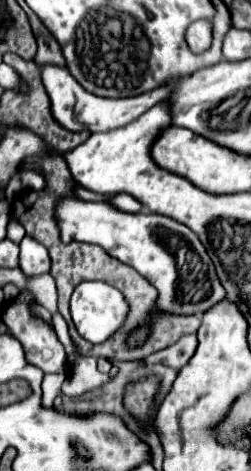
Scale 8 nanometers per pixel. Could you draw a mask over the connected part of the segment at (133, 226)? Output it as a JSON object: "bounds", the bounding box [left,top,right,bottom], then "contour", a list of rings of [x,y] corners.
{"bounds":[56,199,224,315],"contour":[[[62,199],[56,207],[58,227],[64,243],[84,241],[104,247],[106,253],[134,267],[156,289],[156,309],[150,315],[176,313],[176,315],[204,315],[212,305],[224,299],[224,287],[218,281],[212,259],[208,257],[200,239],[186,225],[156,215],[150,211],[126,213],[112,203],[90,203],[82,199]]]}

